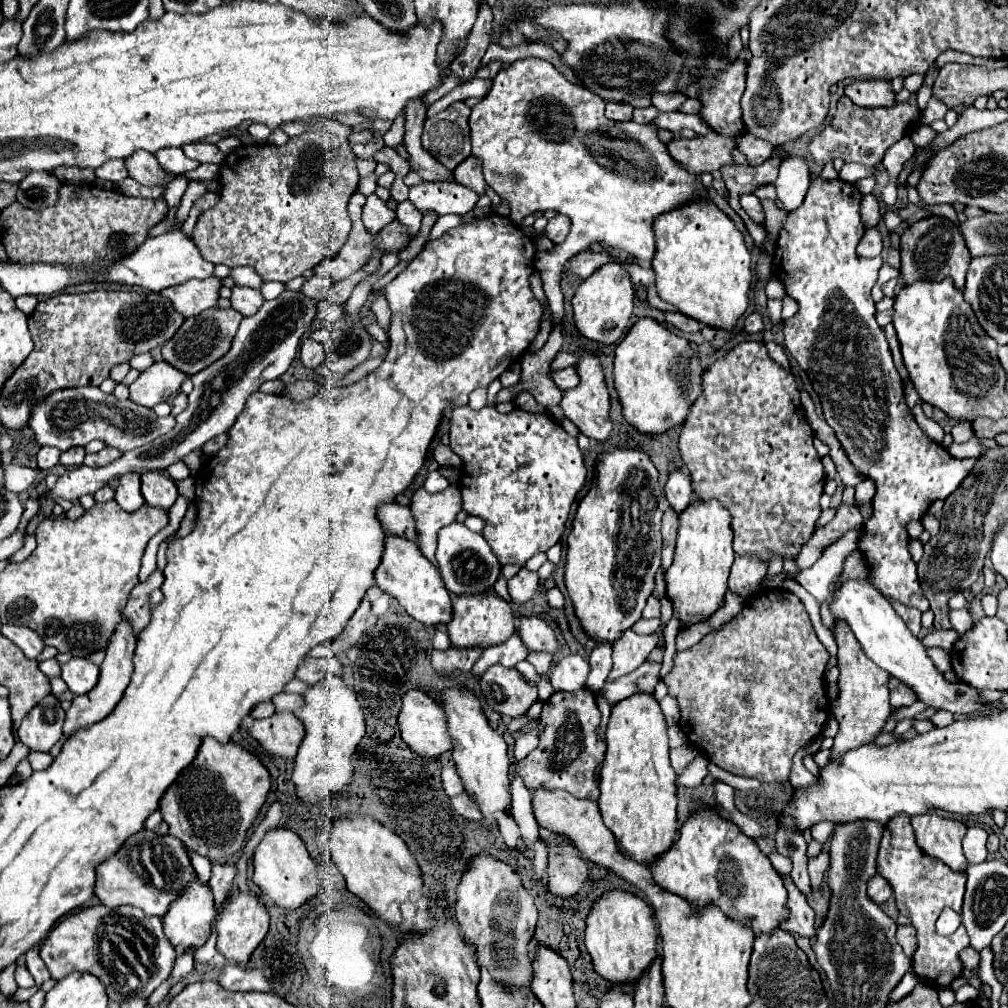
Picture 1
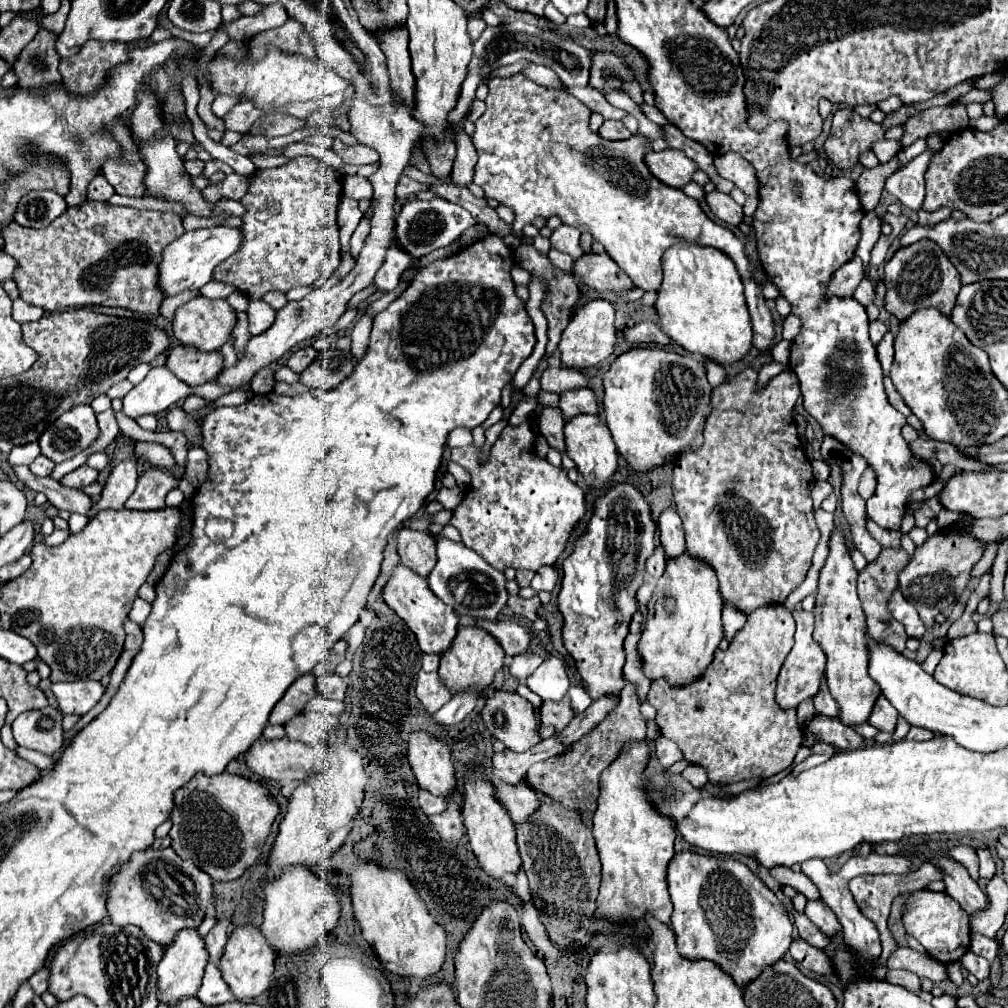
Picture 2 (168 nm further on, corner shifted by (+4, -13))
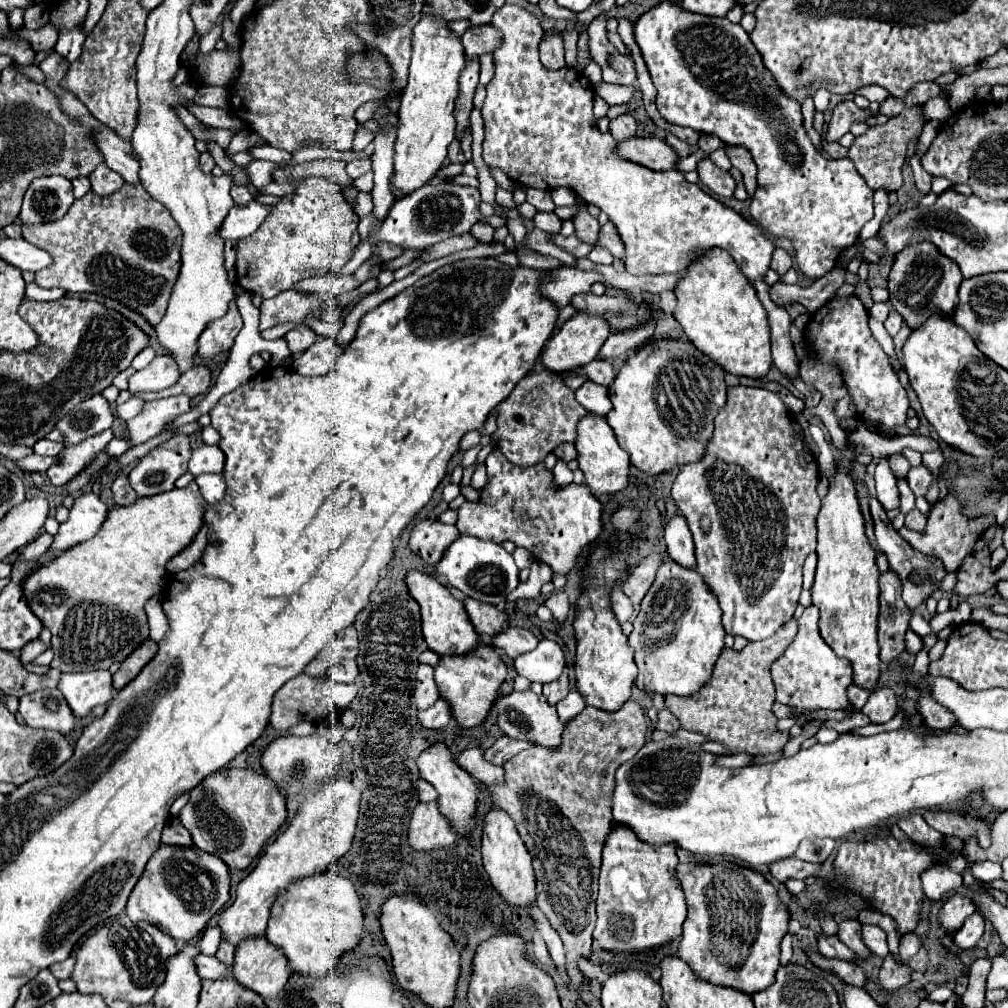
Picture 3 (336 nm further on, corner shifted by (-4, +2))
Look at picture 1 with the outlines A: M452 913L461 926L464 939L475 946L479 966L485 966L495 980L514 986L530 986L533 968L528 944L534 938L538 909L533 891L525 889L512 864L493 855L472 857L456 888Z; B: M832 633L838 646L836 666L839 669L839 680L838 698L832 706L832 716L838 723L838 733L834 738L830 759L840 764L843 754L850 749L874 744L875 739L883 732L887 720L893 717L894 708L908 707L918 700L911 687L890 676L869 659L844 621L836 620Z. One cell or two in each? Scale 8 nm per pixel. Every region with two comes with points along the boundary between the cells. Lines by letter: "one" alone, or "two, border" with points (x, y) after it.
A: one
B: two, border (890, 676), (887, 685), (889, 701), (893, 708)

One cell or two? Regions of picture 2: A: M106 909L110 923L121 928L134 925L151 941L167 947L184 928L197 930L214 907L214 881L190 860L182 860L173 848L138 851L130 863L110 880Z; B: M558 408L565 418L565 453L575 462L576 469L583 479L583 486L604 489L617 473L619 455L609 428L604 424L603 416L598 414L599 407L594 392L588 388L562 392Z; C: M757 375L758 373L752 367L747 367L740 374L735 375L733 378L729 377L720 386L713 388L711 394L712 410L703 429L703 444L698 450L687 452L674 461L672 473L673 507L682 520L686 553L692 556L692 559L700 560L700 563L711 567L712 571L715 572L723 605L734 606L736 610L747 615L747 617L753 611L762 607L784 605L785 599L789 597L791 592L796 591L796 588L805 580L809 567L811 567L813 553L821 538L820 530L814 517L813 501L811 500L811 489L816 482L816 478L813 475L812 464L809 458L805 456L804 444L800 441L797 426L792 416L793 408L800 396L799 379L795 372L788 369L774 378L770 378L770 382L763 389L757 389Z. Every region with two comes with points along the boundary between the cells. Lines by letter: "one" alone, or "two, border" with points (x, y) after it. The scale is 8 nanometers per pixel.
A: one
B: two, border (598, 415), (582, 413), (565, 421)
C: one

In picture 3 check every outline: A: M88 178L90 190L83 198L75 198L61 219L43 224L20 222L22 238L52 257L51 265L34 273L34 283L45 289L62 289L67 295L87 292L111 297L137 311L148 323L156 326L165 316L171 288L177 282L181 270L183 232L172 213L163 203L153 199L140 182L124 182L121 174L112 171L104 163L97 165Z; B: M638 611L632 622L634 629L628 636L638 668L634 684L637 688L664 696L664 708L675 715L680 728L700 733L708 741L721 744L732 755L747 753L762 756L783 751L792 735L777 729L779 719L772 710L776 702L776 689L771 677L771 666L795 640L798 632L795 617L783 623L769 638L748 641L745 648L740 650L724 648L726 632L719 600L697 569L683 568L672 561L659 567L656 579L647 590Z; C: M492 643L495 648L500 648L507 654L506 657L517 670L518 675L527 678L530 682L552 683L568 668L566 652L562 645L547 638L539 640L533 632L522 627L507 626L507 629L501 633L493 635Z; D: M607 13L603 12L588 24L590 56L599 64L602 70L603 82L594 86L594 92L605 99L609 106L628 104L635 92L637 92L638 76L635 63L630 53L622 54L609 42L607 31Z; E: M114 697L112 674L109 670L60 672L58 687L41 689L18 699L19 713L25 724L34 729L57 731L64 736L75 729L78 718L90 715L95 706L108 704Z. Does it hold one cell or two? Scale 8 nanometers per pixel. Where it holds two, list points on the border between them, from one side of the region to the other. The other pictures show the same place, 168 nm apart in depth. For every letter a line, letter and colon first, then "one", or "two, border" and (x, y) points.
A: two, border (124, 182), (115, 192), (109, 195), (100, 196), (90, 190)
B: two, border (724, 648), (714, 662), (710, 677), (701, 688), (689, 695), (667, 693), (664, 696)
C: two, border (540, 640), (533, 648), (519, 654), (510, 661)
D: two, border (603, 82), (631, 84), (636, 87)
E: two, border (55, 688), (62, 694), (70, 711), (77, 718)

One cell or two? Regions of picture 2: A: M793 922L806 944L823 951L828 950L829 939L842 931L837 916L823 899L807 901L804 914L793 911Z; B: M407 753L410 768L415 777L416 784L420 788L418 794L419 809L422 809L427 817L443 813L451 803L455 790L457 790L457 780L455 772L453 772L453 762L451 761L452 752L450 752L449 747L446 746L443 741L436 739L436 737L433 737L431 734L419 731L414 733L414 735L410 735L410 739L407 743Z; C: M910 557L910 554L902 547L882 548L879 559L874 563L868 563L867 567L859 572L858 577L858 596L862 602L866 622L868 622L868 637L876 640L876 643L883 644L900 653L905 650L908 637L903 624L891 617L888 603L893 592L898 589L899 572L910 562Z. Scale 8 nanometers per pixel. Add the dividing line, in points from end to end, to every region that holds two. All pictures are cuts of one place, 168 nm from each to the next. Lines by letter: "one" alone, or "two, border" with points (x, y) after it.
A: two, border (803, 914), (815, 926), (828, 939)
B: two, border (420, 790), (426, 790), (434, 795), (441, 796), (449, 803)
C: one

